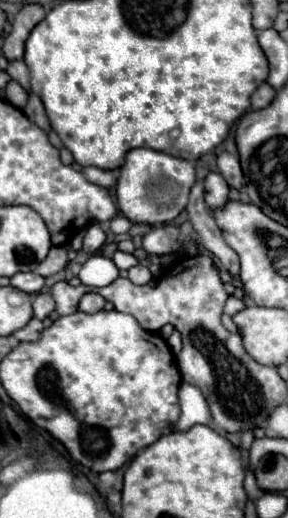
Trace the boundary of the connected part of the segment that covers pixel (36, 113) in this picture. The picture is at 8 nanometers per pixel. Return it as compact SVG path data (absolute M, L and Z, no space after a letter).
M29 91L29 101L27 101L27 107L25 107L25 115L27 115L29 119L33 119L41 129L45 129L45 131L51 129L47 117L45 117L43 103L41 103L41 99L39 99L33 91Z

